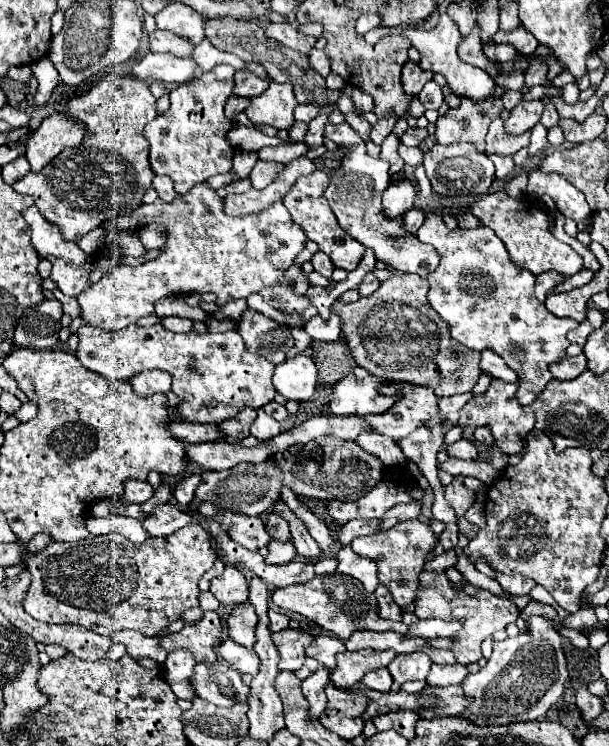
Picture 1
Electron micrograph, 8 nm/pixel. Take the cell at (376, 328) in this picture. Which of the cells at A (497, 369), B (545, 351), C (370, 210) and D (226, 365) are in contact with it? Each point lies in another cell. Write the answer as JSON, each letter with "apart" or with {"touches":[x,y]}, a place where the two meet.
{"A":{"touches":[479,362]},"B":{"touches":[444,320]},"C":{"touches":[410,272]},"D":"apart"}

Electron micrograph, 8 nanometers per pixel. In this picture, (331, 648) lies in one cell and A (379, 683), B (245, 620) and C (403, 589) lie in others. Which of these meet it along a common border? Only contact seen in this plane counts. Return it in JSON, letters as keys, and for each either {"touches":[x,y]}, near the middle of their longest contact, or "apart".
{"A":"apart","B":"apart","C":"apart"}

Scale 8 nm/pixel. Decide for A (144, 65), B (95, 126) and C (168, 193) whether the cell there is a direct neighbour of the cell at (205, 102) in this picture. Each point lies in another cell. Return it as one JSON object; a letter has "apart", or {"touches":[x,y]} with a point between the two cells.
{"A":{"touches":[185,82]},"B":{"touches":[149,143]},"C":{"touches":[171,179]}}

